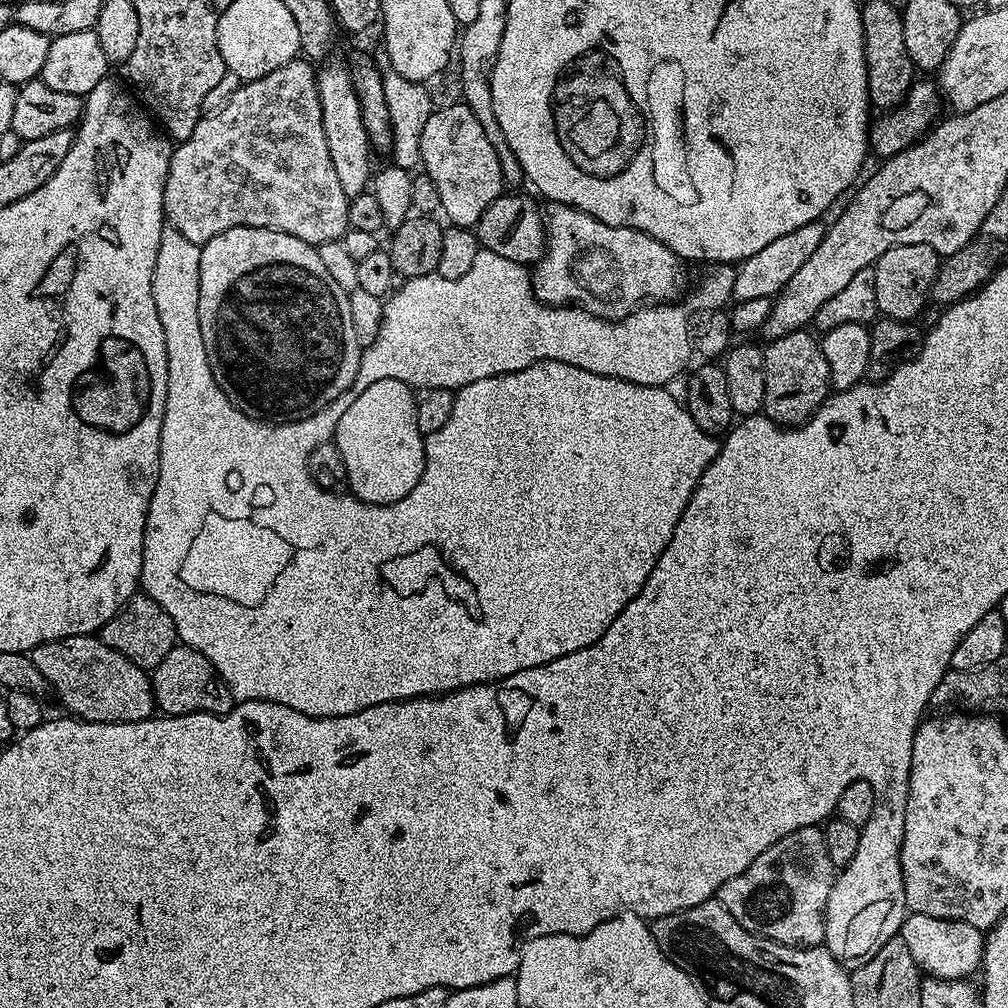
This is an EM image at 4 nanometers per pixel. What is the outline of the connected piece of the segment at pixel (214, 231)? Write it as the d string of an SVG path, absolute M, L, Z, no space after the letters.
M297 58L286 62L286 66L278 66L278 70L270 70L257 80L246 80L228 97L228 101L219 108L201 115L198 126L194 126L194 134L188 140L181 140L172 149L170 170L166 174L164 187L164 214L167 223L182 234L182 238L190 238L190 242L203 245L210 242L218 234L231 228L269 228L290 234L294 238L302 238L302 242L319 246L335 240L343 241L348 231L348 202L346 190L342 190L342 182L338 182L338 173L334 171L334 162L330 162L330 150L326 130L322 130L322 106L318 98L316 85L316 68L307 59Z

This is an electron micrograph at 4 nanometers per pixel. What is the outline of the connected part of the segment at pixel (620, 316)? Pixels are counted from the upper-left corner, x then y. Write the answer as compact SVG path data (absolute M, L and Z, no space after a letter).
M549 203L544 225L544 255L531 269L532 292L541 304L572 305L583 308L603 320L624 320L631 317L634 306L645 302L676 302L684 288L684 268L680 257L650 234L633 228L619 228L603 224L598 218L586 214L569 204Z

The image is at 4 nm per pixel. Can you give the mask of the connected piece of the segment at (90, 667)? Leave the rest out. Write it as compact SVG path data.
M99 635L71 636L58 638L54 642L39 644L30 653L34 666L38 666L38 674L42 674L45 685L56 691L60 704L65 708L65 713L79 718L90 724L125 724L150 720L157 711L156 700L152 696L152 681L149 673L139 668L126 654L118 654L106 642L102 642Z

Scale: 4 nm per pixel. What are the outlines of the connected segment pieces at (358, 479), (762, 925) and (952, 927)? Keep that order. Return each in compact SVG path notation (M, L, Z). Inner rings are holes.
M394 378L373 380L366 390L362 390L362 394L358 394L358 398L354 398L354 402L350 402L342 418L338 418L334 437L338 454L342 454L342 462L346 466L346 484L352 487L349 488L351 495L367 504L393 504L406 498L406 494L410 494L422 478L425 439L426 436L418 428L413 389Z
M806 826L786 834L774 846L762 850L742 874L730 878L718 893L720 904L746 930L791 948L818 948L824 942L824 911L838 869L826 854L826 838L820 826Z
M917 912L905 915L904 925L900 927L901 938L910 946L910 954L914 958L916 967L921 973L937 980L962 980L971 977L971 972L981 967L984 963L984 937L985 933L978 926L970 926L970 922L961 920L943 920L934 918L930 914L918 914Z

